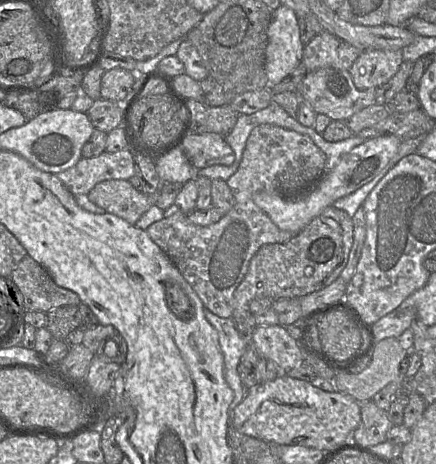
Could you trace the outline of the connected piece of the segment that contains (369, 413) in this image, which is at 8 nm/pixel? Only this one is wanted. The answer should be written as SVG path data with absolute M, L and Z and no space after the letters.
M373 400L360 402L361 420L350 439L361 446L371 448L387 440L387 432L393 426L385 410L376 406Z

